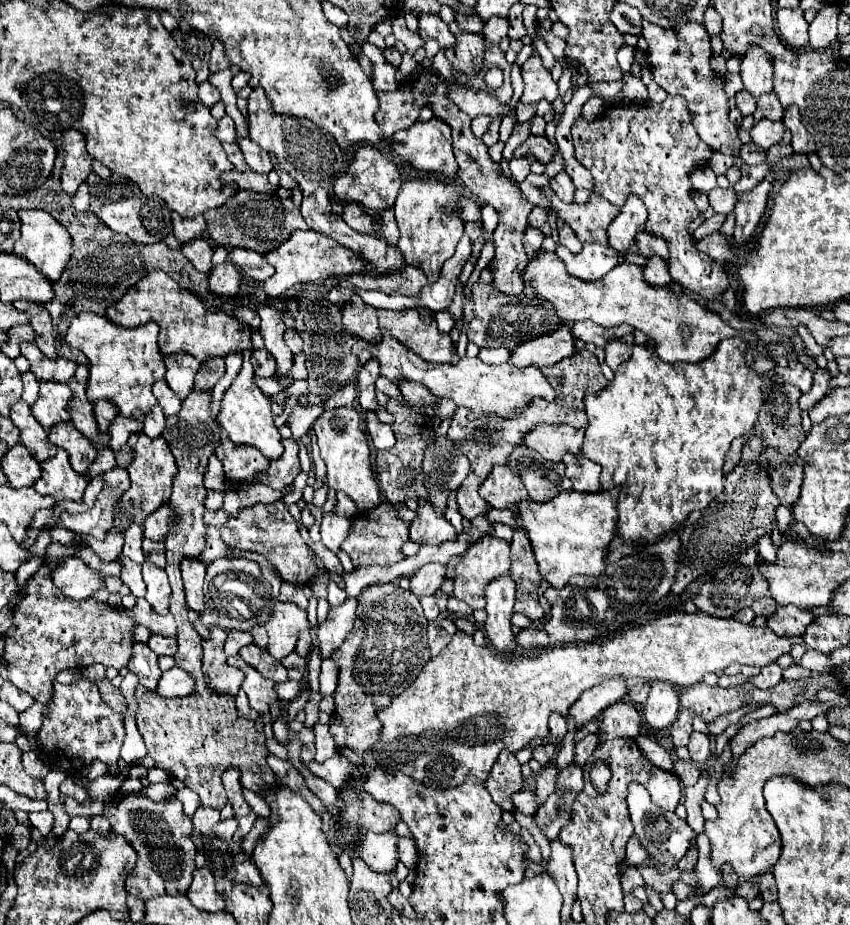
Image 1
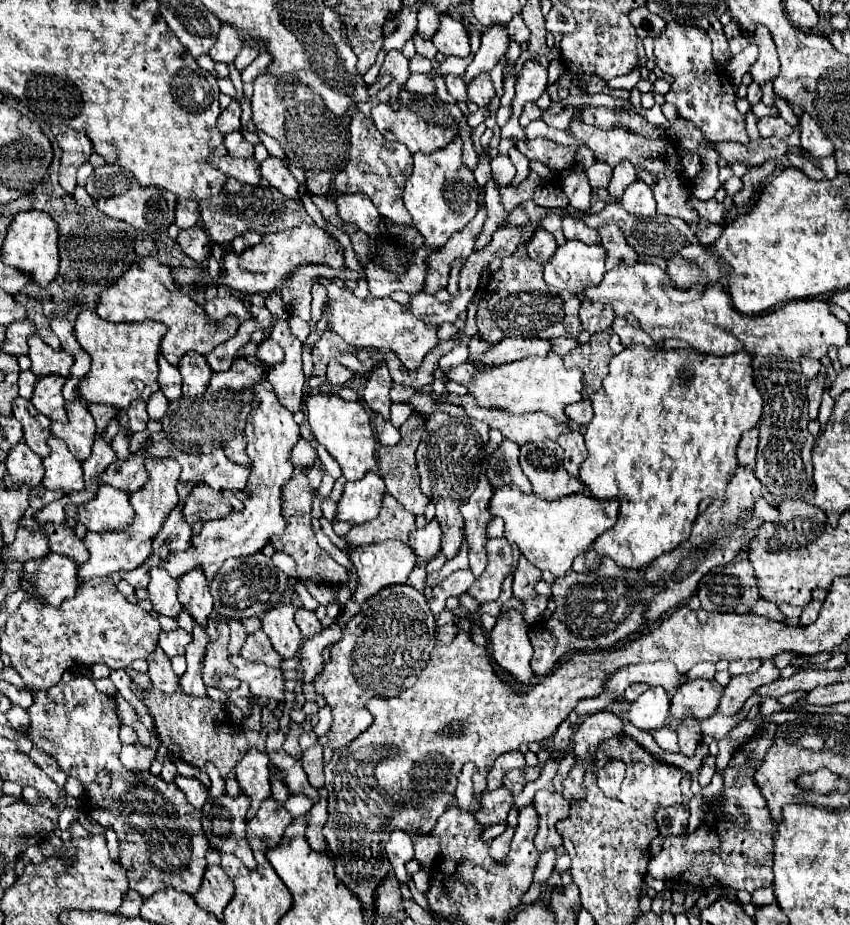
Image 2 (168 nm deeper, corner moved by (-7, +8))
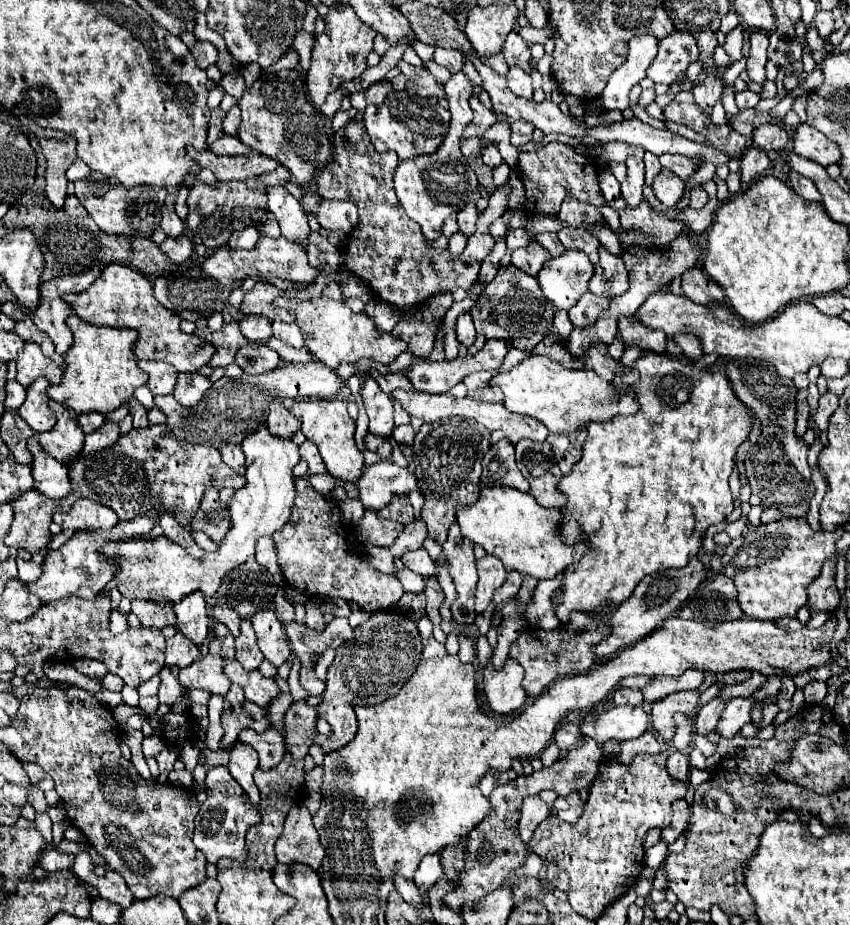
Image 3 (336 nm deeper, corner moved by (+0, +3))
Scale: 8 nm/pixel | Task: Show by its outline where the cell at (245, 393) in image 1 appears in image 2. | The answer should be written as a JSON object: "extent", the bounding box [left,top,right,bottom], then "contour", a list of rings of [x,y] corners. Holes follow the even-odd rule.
{"extent":[161,379,299,579],"contour":[[[261,379],[253,385],[253,419],[255,427],[245,427],[247,437],[247,455],[251,459],[251,475],[247,489],[251,497],[245,501],[245,509],[241,513],[231,513],[223,519],[215,519],[203,525],[199,535],[193,535],[191,547],[187,551],[177,551],[169,555],[167,561],[161,565],[165,571],[179,579],[183,573],[191,571],[193,567],[203,567],[207,579],[211,579],[225,559],[253,555],[261,551],[271,537],[279,537],[285,529],[285,519],[281,515],[281,487],[291,479],[293,467],[289,463],[289,451],[299,441],[299,425],[293,421],[293,413],[287,411],[275,397],[273,387],[267,379]]]}

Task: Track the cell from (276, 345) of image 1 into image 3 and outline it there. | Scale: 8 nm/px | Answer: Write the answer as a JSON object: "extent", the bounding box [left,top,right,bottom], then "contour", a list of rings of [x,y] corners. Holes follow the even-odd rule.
{"extent":[266,400,300,438],"contour":[[[274,400],[270,404],[270,414],[268,414],[266,426],[268,426],[270,434],[274,434],[276,438],[292,438],[294,432],[300,428],[298,420],[290,414],[290,410],[284,408],[282,400]]]}

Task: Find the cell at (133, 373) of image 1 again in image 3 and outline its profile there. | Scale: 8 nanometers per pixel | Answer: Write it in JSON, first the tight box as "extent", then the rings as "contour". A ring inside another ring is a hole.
{"extent":[46,314,146,416],"contour":[[[70,314],[66,326],[74,334],[74,344],[64,356],[62,382],[58,386],[48,386],[46,390],[50,400],[74,410],[76,414],[98,412],[106,416],[114,412],[122,402],[130,400],[136,386],[146,384],[146,374],[138,370],[138,360],[132,352],[136,330],[94,326],[82,322],[76,314]]]}

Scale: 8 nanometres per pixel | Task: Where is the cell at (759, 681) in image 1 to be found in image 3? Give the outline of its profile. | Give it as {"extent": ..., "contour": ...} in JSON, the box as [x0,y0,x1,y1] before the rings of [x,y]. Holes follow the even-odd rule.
{"extent":[694,698,724,736],"contour":[[[714,698],[712,702],[708,702],[706,706],[700,708],[700,712],[696,716],[696,722],[694,722],[696,734],[706,736],[706,734],[710,734],[710,732],[716,730],[716,724],[718,724],[720,714],[722,714],[722,706],[724,706],[724,702],[720,702],[718,698]]]}

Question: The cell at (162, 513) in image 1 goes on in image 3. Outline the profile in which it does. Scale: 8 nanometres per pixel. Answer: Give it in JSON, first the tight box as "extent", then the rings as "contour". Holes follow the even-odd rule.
{"extent":[192,488,230,544],"contour":[[[216,488],[206,490],[200,510],[194,516],[192,528],[210,536],[216,544],[220,544],[224,540],[226,532],[230,530],[230,512],[226,506],[220,504]]]}

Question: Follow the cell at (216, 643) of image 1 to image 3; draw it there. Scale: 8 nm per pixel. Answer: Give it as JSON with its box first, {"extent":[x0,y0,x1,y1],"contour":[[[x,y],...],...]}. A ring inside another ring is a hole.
{"extent":[178,640,230,694],"contour":[[[212,640],[206,656],[180,670],[178,682],[184,688],[202,688],[210,694],[226,694],[230,690],[230,680],[222,670],[224,658],[220,656],[220,640]]]}

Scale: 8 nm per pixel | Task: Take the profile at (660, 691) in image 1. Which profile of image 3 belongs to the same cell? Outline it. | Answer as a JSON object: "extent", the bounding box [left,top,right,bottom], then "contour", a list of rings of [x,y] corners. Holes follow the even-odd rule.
{"extent":[582,706,648,746],"contour":[[[614,706],[596,716],[592,722],[582,724],[582,734],[592,738],[598,746],[604,746],[608,740],[634,740],[642,736],[648,726],[648,716],[640,706]]]}

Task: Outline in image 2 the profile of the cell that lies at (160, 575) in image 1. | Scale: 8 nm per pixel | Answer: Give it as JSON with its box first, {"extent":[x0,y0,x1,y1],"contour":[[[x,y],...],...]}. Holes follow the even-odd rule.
{"extent":[149,567,183,617],"contour":[[[151,567],[151,583],[149,583],[149,599],[155,605],[155,611],[167,617],[177,617],[183,605],[179,603],[179,585],[163,567]]]}

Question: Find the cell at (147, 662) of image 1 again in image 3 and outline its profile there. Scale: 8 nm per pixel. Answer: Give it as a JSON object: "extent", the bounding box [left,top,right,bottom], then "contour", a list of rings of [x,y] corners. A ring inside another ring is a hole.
{"extent":[158,668,186,704],"contour":[[[162,668],[160,672],[160,690],[158,690],[158,698],[162,704],[176,704],[184,694],[186,690],[182,688],[182,684],[174,678],[174,674],[168,670],[168,668]]]}

